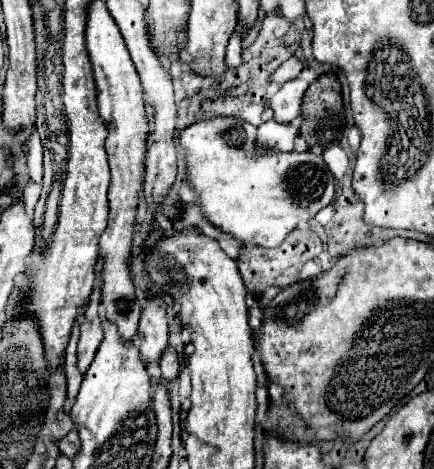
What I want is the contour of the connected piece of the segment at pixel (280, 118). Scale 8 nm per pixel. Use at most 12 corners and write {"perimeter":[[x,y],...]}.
{"perimeter":[[292,79],[268,99],[274,121],[290,123],[300,115],[308,83]]}

